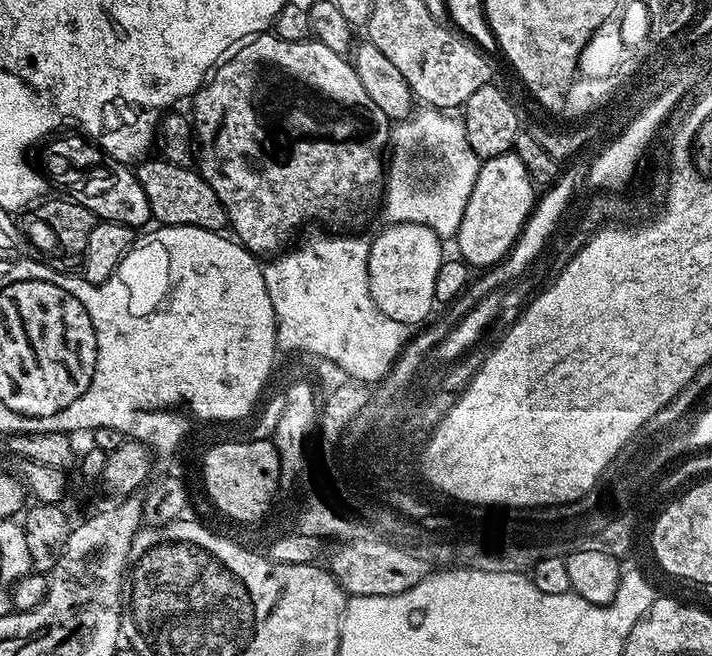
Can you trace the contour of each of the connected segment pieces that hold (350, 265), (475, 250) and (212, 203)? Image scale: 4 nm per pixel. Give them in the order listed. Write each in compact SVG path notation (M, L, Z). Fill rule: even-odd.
M316 236L305 248L293 247L269 259L269 264L265 263L263 269L266 294L270 294L276 315L277 345L288 354L309 351L320 355L336 363L347 374L372 386L391 372L396 357L403 352L404 345L410 339L410 328L378 310L370 294L369 247L369 241L360 236Z
M515 151L503 152L494 158L483 161L478 170L478 178L474 182L474 190L470 194L470 202L466 204L466 214L458 226L454 243L459 259L476 270L487 270L503 261L511 253L515 243L520 239L538 204L538 188L532 182L532 175L522 166L522 158L516 156Z
M145 158L135 165L134 171L142 190L146 190L146 202L150 202L152 220L157 225L198 226L202 230L223 233L228 228L228 215L218 202L218 194L191 167L174 165L165 158Z

